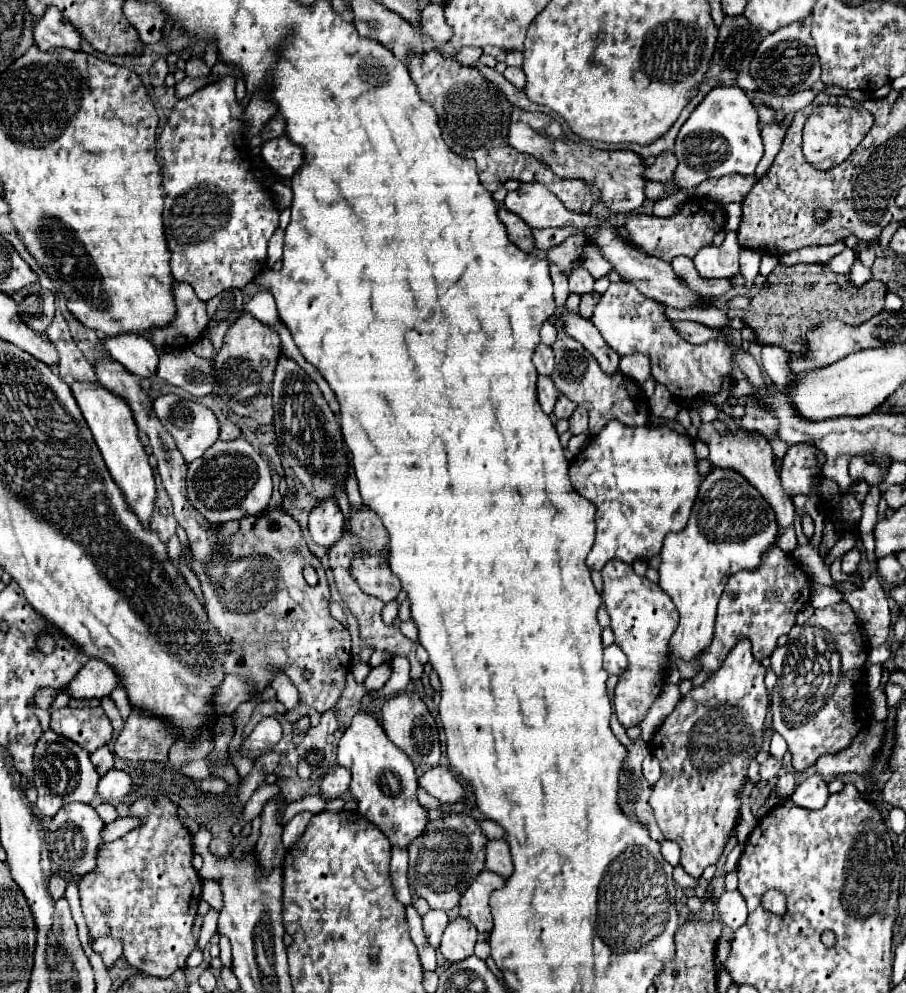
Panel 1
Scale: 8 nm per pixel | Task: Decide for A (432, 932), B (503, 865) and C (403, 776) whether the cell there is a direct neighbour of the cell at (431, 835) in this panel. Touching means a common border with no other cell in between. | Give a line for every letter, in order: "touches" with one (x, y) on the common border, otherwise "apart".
A: touches (439, 909)
B: touches (485, 853)
C: touches (419, 834)

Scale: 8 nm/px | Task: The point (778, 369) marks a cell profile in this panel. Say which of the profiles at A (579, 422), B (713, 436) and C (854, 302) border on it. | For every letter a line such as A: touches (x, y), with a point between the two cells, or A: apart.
A: apart
B: apart
C: touches (777, 345)

